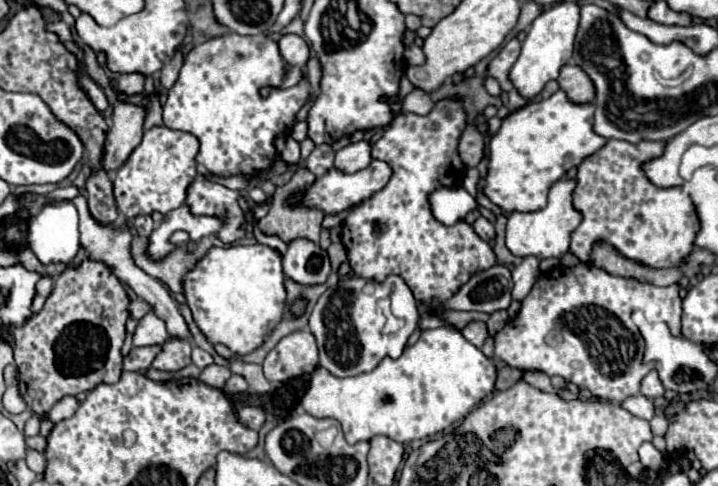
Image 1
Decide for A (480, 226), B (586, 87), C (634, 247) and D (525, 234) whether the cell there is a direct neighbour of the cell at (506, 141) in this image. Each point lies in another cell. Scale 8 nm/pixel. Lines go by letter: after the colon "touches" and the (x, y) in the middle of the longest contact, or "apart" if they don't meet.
A: apart
B: touches (574, 101)
C: touches (592, 153)
D: touches (541, 207)

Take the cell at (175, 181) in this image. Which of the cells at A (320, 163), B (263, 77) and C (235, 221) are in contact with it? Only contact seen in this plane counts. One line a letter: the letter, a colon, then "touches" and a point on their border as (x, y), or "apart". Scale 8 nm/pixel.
A: apart
B: touches (188, 133)
C: touches (185, 189)

